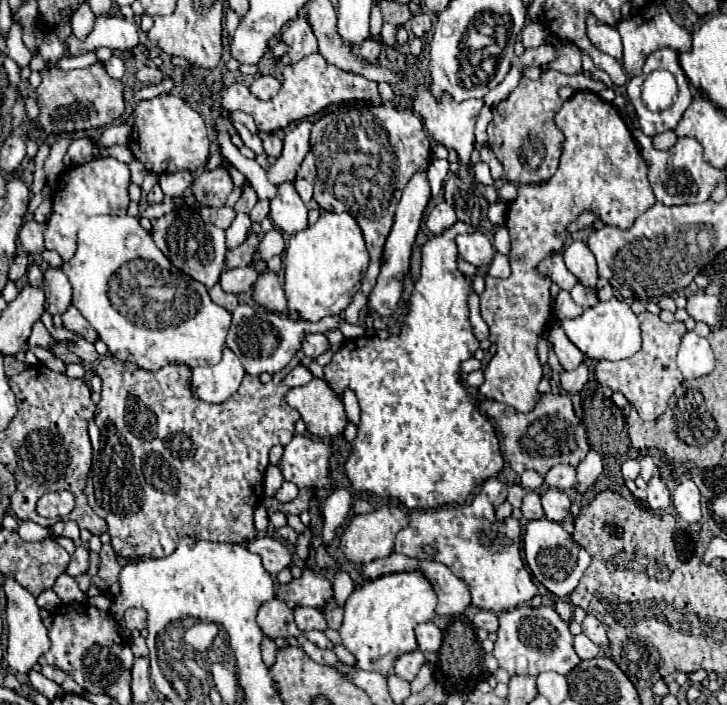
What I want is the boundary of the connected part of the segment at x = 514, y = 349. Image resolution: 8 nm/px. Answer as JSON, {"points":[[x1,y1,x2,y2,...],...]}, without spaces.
{"points":[[578,91,568,101,564,101,562,109,554,115,554,123,564,133,558,171,540,185,518,187,518,197,508,203,508,211,506,211,506,227,512,237,512,249,508,255,512,275,508,279,496,279,486,275,486,289,480,295,482,319,488,323,490,341,496,345,496,355,490,359,484,371,486,381,480,387,480,393,492,401,506,403,522,413,532,411,540,397,538,383,542,379,542,365,536,357,536,343,540,333,544,333,546,325,552,321,552,297,550,297,552,281,548,275,542,275,538,271,538,265,546,257,564,249,564,231,572,221,578,219,582,211,600,209,600,219,604,219,604,223,616,225,620,229,628,229,638,215,642,215,656,203,656,197,646,177,646,163,638,151,638,143,634,143,624,119,620,117,614,105,604,103,592,91]]}

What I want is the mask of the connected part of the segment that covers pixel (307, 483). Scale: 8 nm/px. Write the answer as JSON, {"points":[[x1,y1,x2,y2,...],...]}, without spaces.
{"points":[[294,434,292,441,284,445,280,471,286,481,298,487,330,487,330,447,324,447,322,441]]}

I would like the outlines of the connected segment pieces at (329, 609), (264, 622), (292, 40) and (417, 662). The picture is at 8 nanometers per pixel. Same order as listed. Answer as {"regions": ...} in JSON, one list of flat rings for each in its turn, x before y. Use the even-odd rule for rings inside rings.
{"regions":[[[334,599,326,607,322,607,322,613,324,613,326,621,328,621,328,627,332,627,332,629,340,627,340,623,342,623,342,607,338,607,334,603]],[[270,599,258,609,258,625,262,633,270,639,276,637,298,637,300,629,294,623,292,609,286,607,280,599]],[[304,15,296,17,290,25,284,27,282,41,290,45,290,53,282,57,284,65,296,63,296,61,304,59,306,55,312,55,318,51,316,35,314,35,314,31,312,31,312,27]],[[414,651,414,653,410,653,410,655,398,657,398,663,394,665,394,673,396,673,400,679,412,683,424,663,426,663,426,659,424,659,422,651]]]}

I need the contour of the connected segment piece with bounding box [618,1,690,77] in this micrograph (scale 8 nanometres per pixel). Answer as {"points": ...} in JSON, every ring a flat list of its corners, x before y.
{"points":[[652,1,652,5,648,5,642,13,622,21,618,25,618,33,622,37,622,45,624,45,624,59,622,59,622,65,626,69,626,73,630,77,634,75,640,75,642,73,642,65,646,61,646,55,650,55,652,51,660,49,660,47,672,47,676,51,690,51,690,33,676,25,670,17,670,13,666,11,666,7,658,1]]}

